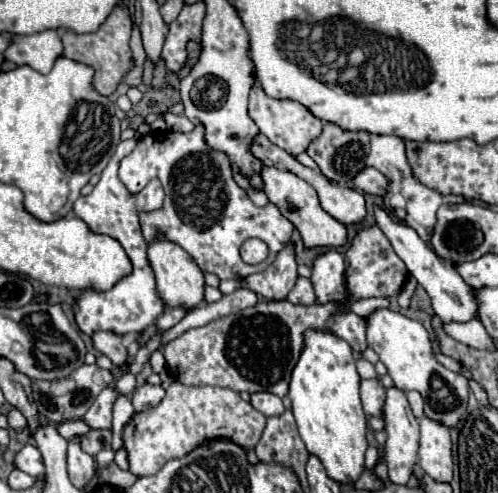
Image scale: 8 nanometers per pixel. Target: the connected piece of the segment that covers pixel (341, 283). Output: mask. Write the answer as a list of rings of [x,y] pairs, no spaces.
[[[327,250],[315,256],[311,282],[319,302],[345,300],[345,258],[337,250]]]

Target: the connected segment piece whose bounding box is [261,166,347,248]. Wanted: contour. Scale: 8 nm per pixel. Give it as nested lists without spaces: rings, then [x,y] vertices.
[[[263,166],[261,168],[261,182],[263,182],[263,192],[267,194],[267,198],[277,204],[277,208],[281,210],[281,214],[291,220],[295,224],[295,228],[301,232],[305,246],[315,248],[315,246],[327,246],[327,248],[335,248],[335,246],[343,246],[347,242],[347,228],[333,220],[333,216],[329,216],[319,200],[317,200],[317,192],[311,184],[307,184],[305,180],[301,180],[299,176],[285,172],[285,170],[277,170],[273,166]]]

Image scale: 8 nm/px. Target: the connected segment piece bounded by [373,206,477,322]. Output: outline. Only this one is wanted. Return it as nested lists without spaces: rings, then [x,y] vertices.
[[[375,206],[375,220],[377,226],[383,230],[383,234],[389,238],[393,250],[397,252],[397,256],[407,264],[407,270],[413,278],[417,278],[417,282],[427,290],[427,294],[431,296],[433,302],[433,310],[435,314],[443,320],[443,322],[467,322],[471,318],[477,316],[477,300],[471,292],[471,288],[461,280],[461,276],[457,274],[457,270],[449,268],[447,264],[441,264],[441,259],[431,250],[421,238],[419,234],[407,226],[405,222],[401,222],[399,218],[395,218],[387,208],[383,206]]]

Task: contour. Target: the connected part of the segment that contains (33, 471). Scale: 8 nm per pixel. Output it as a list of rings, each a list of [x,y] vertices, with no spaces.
[[[23,446],[17,456],[15,456],[15,468],[31,474],[31,476],[43,476],[45,474],[45,464],[43,464],[43,458],[41,458],[41,452],[35,448],[35,446]]]

